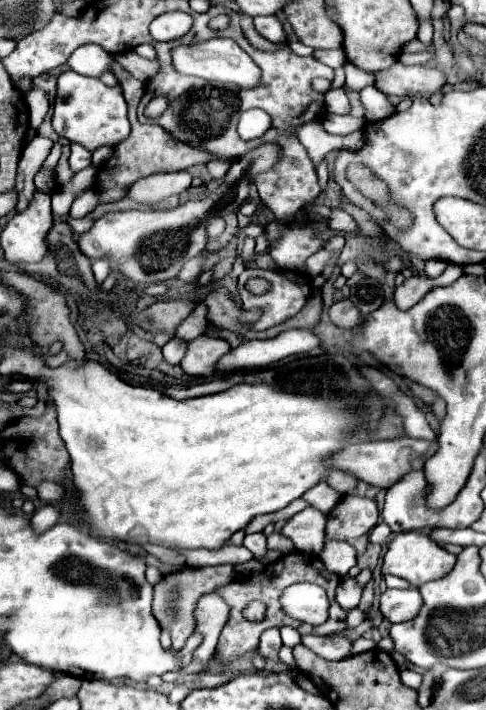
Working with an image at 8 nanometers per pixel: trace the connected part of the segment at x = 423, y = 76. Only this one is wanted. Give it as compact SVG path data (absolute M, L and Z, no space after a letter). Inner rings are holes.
M396 62L392 68L382 70L376 76L374 86L388 96L416 96L434 94L444 88L446 74L430 66L404 66Z

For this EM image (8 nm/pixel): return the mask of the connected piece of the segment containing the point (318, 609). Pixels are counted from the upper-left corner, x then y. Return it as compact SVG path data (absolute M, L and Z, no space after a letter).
M294 584L288 586L280 596L282 610L300 620L308 622L312 626L320 626L328 620L328 598L324 588L314 584Z

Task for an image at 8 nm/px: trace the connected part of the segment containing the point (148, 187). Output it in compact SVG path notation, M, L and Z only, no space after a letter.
M170 172L170 174L152 174L146 176L130 186L132 198L136 198L142 204L156 204L158 200L170 196L170 194L182 194L192 184L192 174L182 172Z

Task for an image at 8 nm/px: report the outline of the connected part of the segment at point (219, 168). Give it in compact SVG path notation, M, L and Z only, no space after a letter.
M210 160L208 162L208 170L210 170L212 178L224 178L228 168L230 168L230 162L226 162L226 160Z

